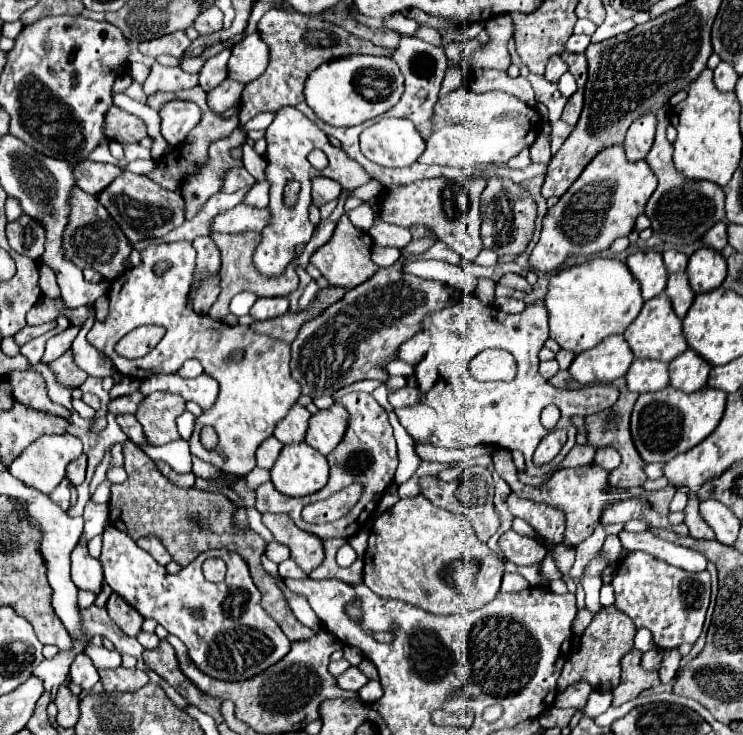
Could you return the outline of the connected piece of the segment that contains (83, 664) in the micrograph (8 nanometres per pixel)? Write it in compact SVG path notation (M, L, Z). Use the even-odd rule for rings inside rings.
M79 653L71 665L71 671L69 671L69 677L73 683L77 683L83 691L91 691L93 685L99 681L99 675L97 675L97 669L93 667L91 659L87 659L87 655Z

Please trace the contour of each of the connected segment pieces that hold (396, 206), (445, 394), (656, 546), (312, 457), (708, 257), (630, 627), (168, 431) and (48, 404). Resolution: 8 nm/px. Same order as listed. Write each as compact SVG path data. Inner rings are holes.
M421 179L403 187L385 187L379 193L381 221L401 227L427 227L439 241L447 243L463 259L473 261L481 251L479 239L479 197L485 189L483 179Z
M475 297L465 299L465 309L449 309L447 307L443 311L437 311L435 315L427 315L427 319L423 319L422 333L426 338L428 336L428 351L423 356L421 363L414 368L414 375L419 391L419 402L429 405L436 410L435 413L439 413L437 429L429 437L429 443L435 447L447 447L447 449L461 449L461 447L473 447L473 445L499 445L505 449L519 449L525 455L527 475L531 475L531 477L549 475L565 459L565 455L571 451L571 447L576 445L577 428L571 423L571 415L591 415L591 413L599 413L599 411L611 407L611 403L617 401L615 399L617 389L613 385L589 385L589 387L581 387L575 391L555 389L549 381L545 381L539 375L539 357L537 355L543 349L545 341L549 339L549 319L547 319L547 307L545 307L543 299L537 299L535 303L527 305L525 311L517 313L517 315L505 315L495 305L483 305ZM463 321L473 323L473 327L467 335L467 353L465 353L465 323ZM489 347L505 349L515 357L515 361L519 363L519 373L515 375L513 381L509 381L509 383L505 383L505 381L479 383L473 375L469 375L469 361L475 355L479 355L479 351L489 349ZM547 405L557 405L561 409L561 421L557 423L555 429L565 429L569 439L567 439L565 447L561 449L561 453L551 463L547 463L543 467L535 467L531 461L533 451L539 445L539 441L549 433L539 421L539 415L541 415L543 407L547 407Z
M621 531L619 539L627 551L645 551L645 553L649 553L657 559L663 559L675 567L681 567L685 571L703 571L707 567L707 559L699 551L663 541L655 535L651 535L649 531L643 531L643 533Z
M307 443L285 445L271 467L271 483L289 497L317 493L329 477L327 459Z
M701 247L689 257L687 275L689 275L689 285L695 293L707 293L723 283L727 275L727 263L719 251Z
M613 605L603 607L599 613L593 615L593 621L581 635L581 649L567 659L567 663L561 671L561 677L559 677L559 689L563 691L567 685L583 679L593 687L593 691L599 691L599 693L613 691L619 685L621 659L623 659L623 655L627 655L633 649L635 633L637 633L637 627L631 623L631 619L627 615L623 615Z
M159 391L145 397L139 405L135 417L145 429L145 435L151 445L165 445L179 439L175 419L185 411L185 401L175 393Z
M9 371L7 379L11 383L11 391L13 391L15 399L19 399L24 405L63 418L71 415L71 412L63 406L51 402L47 395L47 383L39 373Z

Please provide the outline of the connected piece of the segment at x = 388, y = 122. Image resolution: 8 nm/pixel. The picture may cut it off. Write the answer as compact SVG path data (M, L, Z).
M379 119L361 133L363 155L381 167L409 167L425 151L425 141L407 119Z

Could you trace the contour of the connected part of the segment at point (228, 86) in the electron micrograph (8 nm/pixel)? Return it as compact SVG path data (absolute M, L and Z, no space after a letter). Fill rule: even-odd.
M227 77L219 87L211 89L207 93L207 105L211 107L211 111L215 111L217 115L223 115L225 111L229 111L235 105L235 99L241 97L243 91L243 83Z

